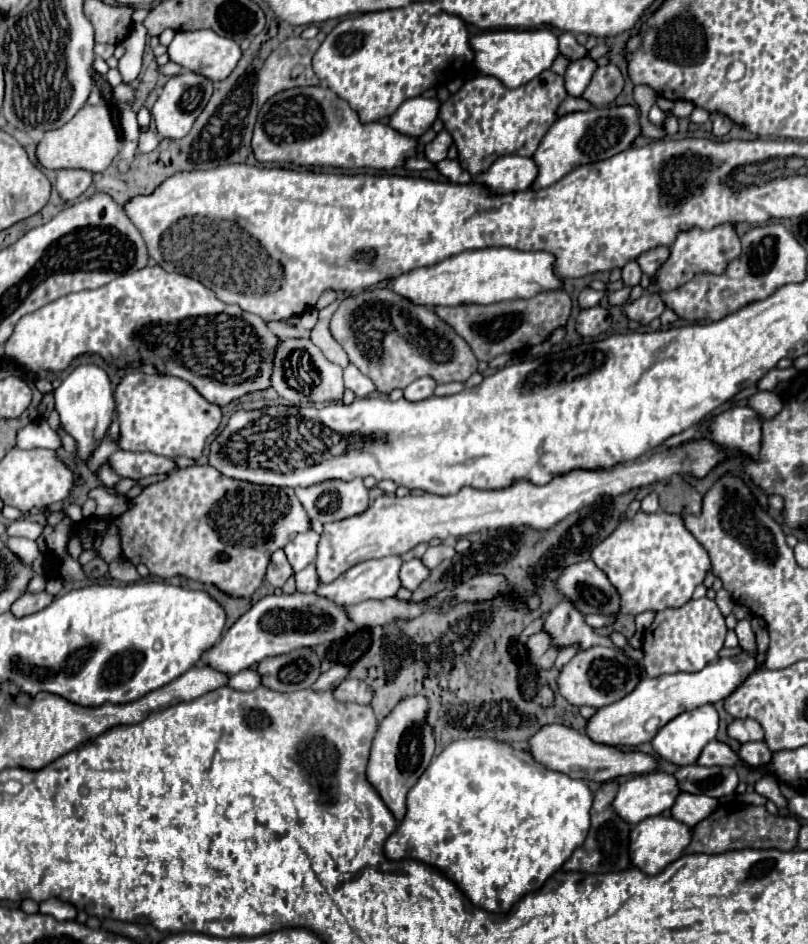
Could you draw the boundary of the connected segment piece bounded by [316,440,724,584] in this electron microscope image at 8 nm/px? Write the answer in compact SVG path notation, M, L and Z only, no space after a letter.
M692 440L682 448L670 452L656 452L636 462L618 464L610 470L572 470L564 476L556 476L544 486L534 486L530 482L516 482L504 490L476 490L464 486L458 494L452 496L412 494L398 498L396 494L382 494L362 514L332 524L324 524L316 556L318 582L330 584L358 562L370 558L384 558L392 554L406 554L420 542L430 542L432 538L462 538L480 530L518 528L522 524L528 524L536 530L548 530L556 522L564 520L568 514L592 504L602 494L614 496L628 492L630 488L650 486L654 482L668 482L676 472L692 472L696 478L704 478L722 458L724 452L718 450L714 444L706 440Z

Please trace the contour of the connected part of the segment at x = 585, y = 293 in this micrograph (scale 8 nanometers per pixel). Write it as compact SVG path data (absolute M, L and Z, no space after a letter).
M584 288L578 296L578 304L582 310L586 308L592 308L592 306L598 306L598 302L602 300L604 292L598 292L598 290L592 290L592 288Z

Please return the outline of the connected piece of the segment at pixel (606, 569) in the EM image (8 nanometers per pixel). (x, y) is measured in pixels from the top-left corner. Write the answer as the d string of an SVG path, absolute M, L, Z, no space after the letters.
M638 510L634 516L626 518L618 524L618 528L600 544L592 548L590 554L592 562L608 576L610 584L616 588L620 596L620 612L622 614L642 614L646 610L660 612L666 608L682 608L686 602L692 600L692 592L698 584L704 582L706 574L710 572L710 554L696 536L684 526L684 514L670 514L670 512L654 512L646 514Z

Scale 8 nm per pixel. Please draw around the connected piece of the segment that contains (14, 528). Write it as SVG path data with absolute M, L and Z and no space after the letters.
M16 520L16 522L10 522L8 526L8 536L22 536L30 540L38 540L42 532L44 532L44 526L32 520Z

